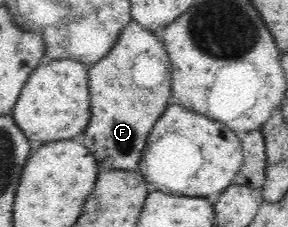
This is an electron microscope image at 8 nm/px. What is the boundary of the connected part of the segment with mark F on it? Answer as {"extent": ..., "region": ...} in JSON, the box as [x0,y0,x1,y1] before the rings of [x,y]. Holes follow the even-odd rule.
{"extent":[84,20,172,170],"region":[[[132,20],[120,33],[120,39],[112,47],[112,51],[108,51],[108,55],[98,60],[92,70],[88,70],[88,83],[92,95],[92,123],[84,131],[84,145],[96,158],[100,169],[138,170],[146,139],[156,119],[160,119],[160,115],[166,111],[172,95],[171,60],[164,49],[164,43],[160,43],[150,30],[146,31]],[[154,71],[162,71],[162,81],[152,85]],[[141,73],[142,82],[138,78]]]}

